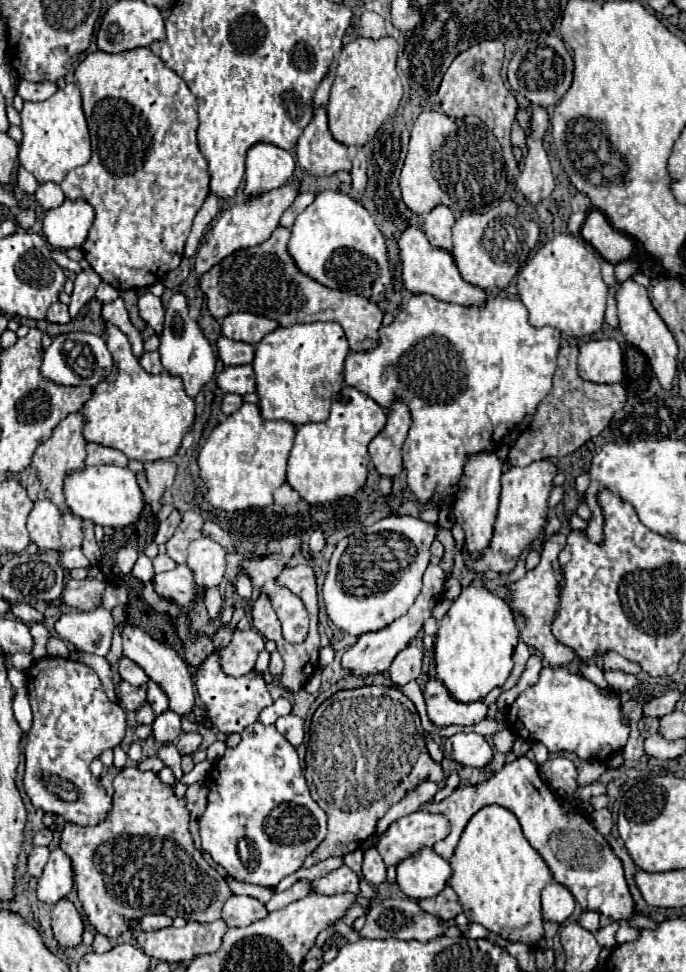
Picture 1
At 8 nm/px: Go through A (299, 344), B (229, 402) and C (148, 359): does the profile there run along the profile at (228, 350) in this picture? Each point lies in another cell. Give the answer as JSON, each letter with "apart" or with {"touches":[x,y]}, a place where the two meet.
{"A":{"touches":[254,353]},"B":"apart","C":"apart"}

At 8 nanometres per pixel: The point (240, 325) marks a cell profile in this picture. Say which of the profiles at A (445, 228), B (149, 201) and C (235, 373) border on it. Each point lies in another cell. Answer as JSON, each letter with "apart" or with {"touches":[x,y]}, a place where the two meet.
{"A":"apart","B":"apart","C":"apart"}

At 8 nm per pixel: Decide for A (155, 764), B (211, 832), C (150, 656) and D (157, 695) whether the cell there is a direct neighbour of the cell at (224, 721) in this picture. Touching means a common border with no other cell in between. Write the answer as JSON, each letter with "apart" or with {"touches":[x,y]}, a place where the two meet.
{"A":"apart","B":{"touches":[247,725]},"C":{"touches":[194,686]},"D":"apart"}

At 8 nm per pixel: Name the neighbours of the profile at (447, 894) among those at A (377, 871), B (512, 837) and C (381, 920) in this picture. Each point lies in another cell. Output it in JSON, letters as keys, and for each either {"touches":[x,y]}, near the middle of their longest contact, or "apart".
{"A":"apart","B":{"touches":[457,896]},"C":{"touches":[432,913]}}

